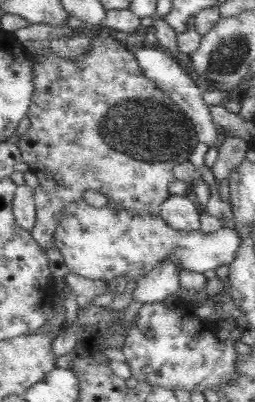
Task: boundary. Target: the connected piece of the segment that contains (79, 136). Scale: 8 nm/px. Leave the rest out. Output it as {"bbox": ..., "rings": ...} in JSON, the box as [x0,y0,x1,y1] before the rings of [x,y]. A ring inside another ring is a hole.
{"bbox":[18,36,199,249],"rings":[[[112,36],[105,39],[95,37],[93,40],[95,40],[93,51],[91,51],[91,53],[85,53],[83,59],[79,59],[79,61],[61,59],[52,52],[48,56],[34,58],[35,93],[33,103],[31,103],[29,113],[27,113],[27,117],[30,119],[30,127],[27,133],[21,137],[18,147],[22,152],[22,162],[27,164],[30,168],[30,172],[42,181],[41,188],[33,189],[34,201],[36,204],[36,223],[30,233],[43,249],[55,249],[53,245],[54,229],[55,226],[59,224],[60,218],[63,217],[61,209],[63,209],[64,205],[67,205],[69,201],[83,199],[83,193],[87,190],[102,193],[107,199],[112,199],[115,203],[119,203],[123,209],[135,209],[141,214],[162,213],[163,203],[165,199],[169,197],[169,185],[175,180],[173,172],[175,165],[188,161],[199,142],[197,133],[195,133],[195,126],[191,119],[182,113],[176,103],[172,99],[169,99],[169,96],[164,91],[159,90],[155,84],[151,83],[149,79],[143,75],[143,71],[141,71],[138,61],[133,54],[132,47],[123,45]],[[63,89],[67,92],[72,91],[75,93],[75,96],[65,97],[63,95]]]}

